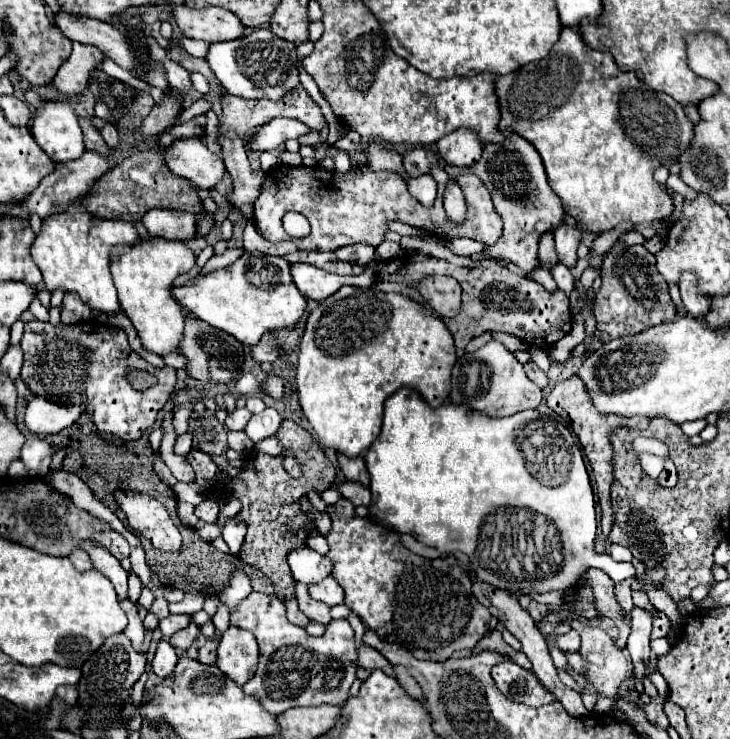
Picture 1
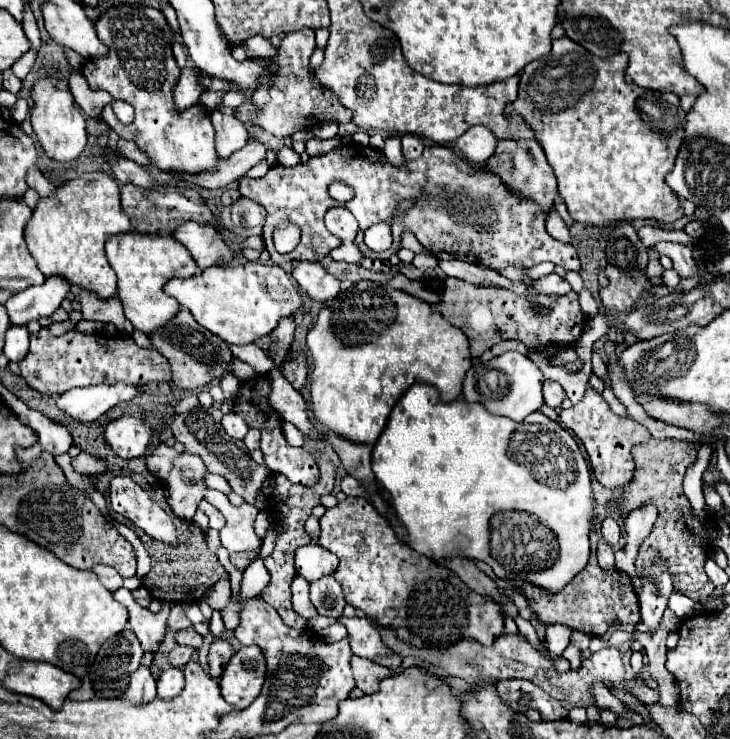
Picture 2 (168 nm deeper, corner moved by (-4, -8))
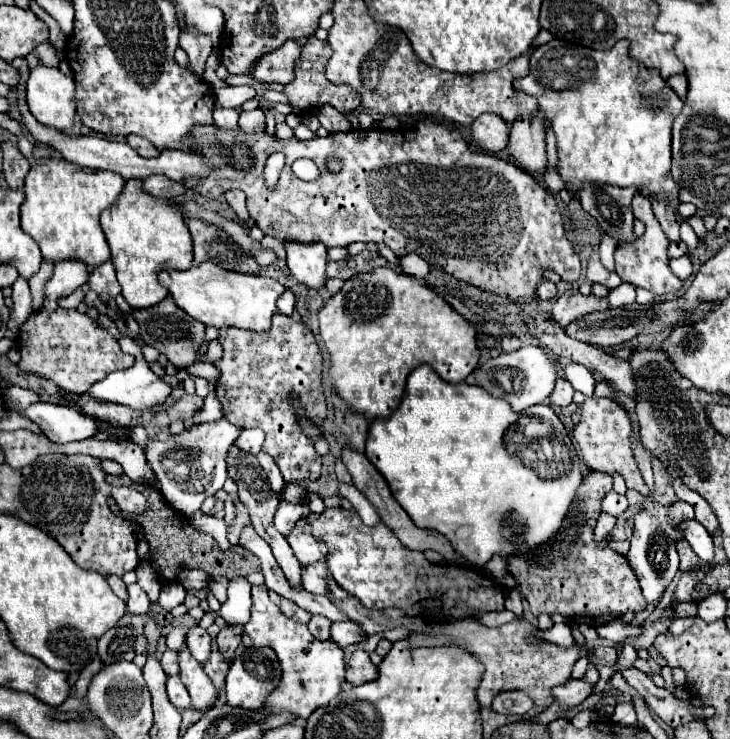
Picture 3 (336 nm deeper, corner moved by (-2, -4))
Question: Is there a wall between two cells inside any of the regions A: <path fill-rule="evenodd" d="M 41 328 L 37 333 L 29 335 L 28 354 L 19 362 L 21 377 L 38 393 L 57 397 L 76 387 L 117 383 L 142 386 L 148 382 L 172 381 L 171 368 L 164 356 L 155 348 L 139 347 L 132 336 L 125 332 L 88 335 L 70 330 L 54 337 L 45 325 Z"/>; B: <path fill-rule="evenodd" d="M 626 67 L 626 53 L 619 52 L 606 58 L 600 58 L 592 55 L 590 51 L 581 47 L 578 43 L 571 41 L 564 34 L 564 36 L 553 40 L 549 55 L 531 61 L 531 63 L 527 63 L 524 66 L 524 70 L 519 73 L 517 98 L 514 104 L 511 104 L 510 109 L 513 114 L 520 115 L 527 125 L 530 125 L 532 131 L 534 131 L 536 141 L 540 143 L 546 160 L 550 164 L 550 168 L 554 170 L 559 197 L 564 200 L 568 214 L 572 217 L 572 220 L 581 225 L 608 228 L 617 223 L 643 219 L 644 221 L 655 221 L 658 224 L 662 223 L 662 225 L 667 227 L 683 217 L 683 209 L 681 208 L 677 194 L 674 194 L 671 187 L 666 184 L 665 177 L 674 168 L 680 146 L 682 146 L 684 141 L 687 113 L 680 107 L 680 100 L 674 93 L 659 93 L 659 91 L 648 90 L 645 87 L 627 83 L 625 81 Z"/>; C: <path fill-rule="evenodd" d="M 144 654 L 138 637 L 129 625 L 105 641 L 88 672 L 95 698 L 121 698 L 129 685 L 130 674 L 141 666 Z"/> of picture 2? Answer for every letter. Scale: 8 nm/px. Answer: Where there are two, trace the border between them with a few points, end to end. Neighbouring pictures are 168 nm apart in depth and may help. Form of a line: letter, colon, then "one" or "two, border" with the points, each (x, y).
A: one
B: one
C: one

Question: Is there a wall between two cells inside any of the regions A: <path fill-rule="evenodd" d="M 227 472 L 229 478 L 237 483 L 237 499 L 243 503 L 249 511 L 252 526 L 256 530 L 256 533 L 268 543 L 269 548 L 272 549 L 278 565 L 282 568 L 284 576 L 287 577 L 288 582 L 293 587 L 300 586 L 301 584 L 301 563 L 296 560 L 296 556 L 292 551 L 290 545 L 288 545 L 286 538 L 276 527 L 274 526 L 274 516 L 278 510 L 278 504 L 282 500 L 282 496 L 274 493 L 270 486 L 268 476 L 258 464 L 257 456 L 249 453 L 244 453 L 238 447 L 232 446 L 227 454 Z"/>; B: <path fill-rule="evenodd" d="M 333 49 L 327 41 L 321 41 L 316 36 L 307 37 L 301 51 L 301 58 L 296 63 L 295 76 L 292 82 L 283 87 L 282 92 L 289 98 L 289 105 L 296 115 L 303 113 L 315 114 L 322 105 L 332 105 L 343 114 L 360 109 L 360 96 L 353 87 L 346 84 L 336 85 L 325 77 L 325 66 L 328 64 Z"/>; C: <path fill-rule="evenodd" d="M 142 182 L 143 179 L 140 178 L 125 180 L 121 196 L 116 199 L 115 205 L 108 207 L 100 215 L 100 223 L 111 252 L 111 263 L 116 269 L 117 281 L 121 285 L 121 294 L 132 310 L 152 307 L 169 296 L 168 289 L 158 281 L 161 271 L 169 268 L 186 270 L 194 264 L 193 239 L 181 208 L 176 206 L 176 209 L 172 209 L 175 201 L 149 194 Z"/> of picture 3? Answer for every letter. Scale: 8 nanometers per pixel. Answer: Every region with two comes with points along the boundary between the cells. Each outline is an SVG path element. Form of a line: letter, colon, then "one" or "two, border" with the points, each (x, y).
A: one
B: one
C: one

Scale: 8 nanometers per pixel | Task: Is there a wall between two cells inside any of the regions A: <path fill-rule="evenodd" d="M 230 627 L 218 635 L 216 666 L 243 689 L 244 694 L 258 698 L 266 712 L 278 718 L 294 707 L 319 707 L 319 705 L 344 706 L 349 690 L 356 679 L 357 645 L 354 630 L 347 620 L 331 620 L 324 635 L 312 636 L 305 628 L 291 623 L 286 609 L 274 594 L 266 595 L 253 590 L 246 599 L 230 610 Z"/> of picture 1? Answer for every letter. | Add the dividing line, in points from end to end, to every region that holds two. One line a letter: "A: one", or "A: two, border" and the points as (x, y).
A: two, border (231, 626), (234, 625), (249, 630), (258, 645), (256, 672), (241, 688)

